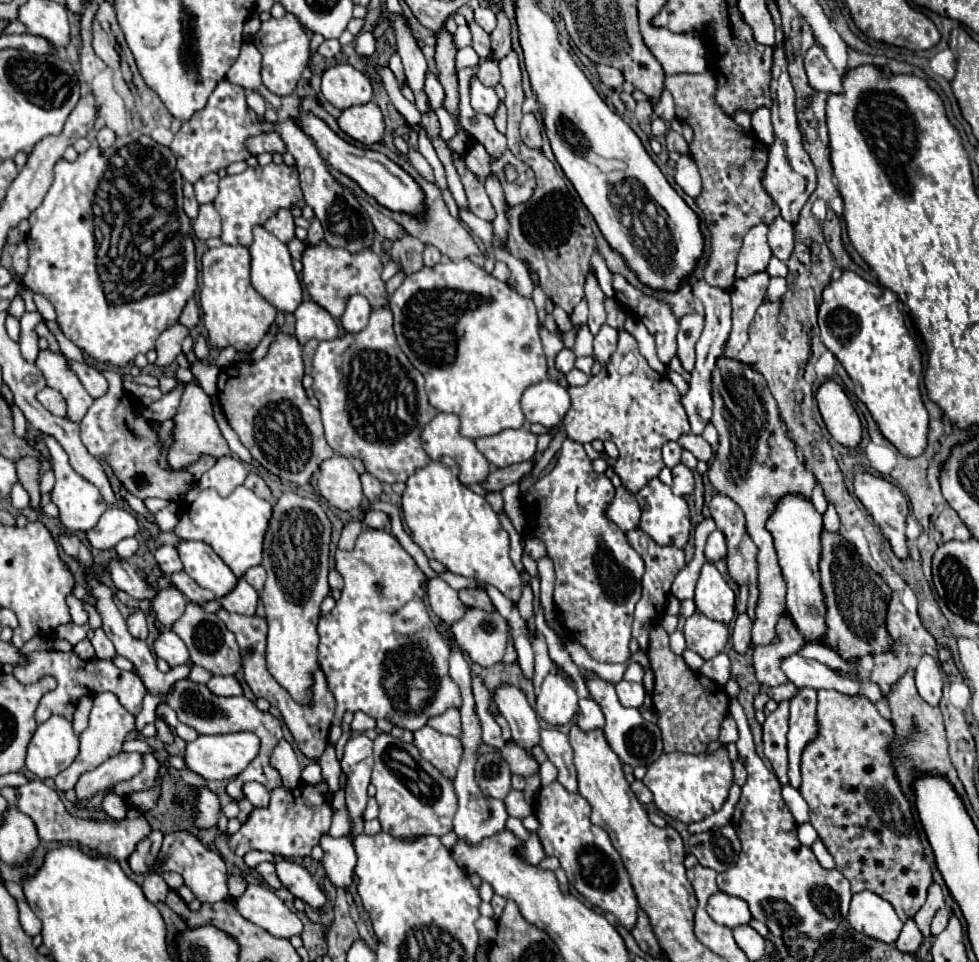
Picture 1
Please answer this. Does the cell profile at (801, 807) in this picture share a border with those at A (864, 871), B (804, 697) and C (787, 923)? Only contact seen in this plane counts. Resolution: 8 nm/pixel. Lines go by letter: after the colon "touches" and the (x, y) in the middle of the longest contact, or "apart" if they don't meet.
A: touches (806, 802)
B: touches (793, 786)
C: touches (787, 806)

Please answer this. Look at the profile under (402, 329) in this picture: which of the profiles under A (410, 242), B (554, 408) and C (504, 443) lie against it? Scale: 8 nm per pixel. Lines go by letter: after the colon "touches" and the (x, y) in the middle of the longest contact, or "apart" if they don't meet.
A: touches (416, 271)
B: touches (523, 394)
C: touches (499, 432)

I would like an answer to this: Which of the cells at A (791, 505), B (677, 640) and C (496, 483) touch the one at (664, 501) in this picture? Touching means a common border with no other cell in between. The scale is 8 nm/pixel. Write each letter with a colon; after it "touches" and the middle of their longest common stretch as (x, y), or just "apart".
A: apart
B: apart
C: apart

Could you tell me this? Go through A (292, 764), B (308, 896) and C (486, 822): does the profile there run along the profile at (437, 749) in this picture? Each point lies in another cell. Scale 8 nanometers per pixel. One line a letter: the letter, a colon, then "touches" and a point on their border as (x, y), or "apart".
A: apart
B: apart
C: touches (461, 757)

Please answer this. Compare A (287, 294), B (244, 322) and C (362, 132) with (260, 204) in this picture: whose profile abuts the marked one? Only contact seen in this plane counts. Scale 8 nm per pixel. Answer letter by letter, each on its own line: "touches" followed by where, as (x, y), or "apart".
A: touches (252, 235)
B: touches (235, 244)
C: apart

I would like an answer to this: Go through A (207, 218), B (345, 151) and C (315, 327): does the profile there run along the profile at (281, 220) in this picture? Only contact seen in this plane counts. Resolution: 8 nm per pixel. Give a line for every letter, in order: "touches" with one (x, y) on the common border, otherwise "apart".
A: apart
B: apart
C: apart

